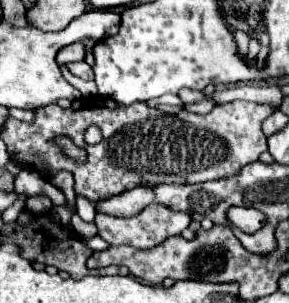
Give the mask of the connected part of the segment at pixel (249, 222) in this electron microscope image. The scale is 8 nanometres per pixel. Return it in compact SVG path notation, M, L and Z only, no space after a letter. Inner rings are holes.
M230 208L228 218L234 226L244 230L246 234L254 234L266 224L266 216L254 208Z

